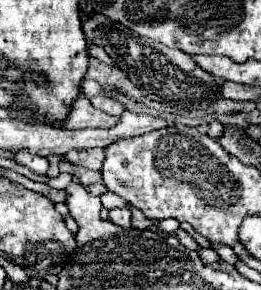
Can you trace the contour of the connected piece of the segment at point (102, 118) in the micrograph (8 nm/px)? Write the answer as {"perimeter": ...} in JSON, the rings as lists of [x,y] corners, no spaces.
{"perimeter":[[[81,96],[71,104],[67,118],[63,122],[51,122],[51,126],[57,126],[57,128],[95,128],[95,126],[113,126],[115,120],[117,120],[115,116],[109,116],[109,114],[93,108],[91,102]]]}

